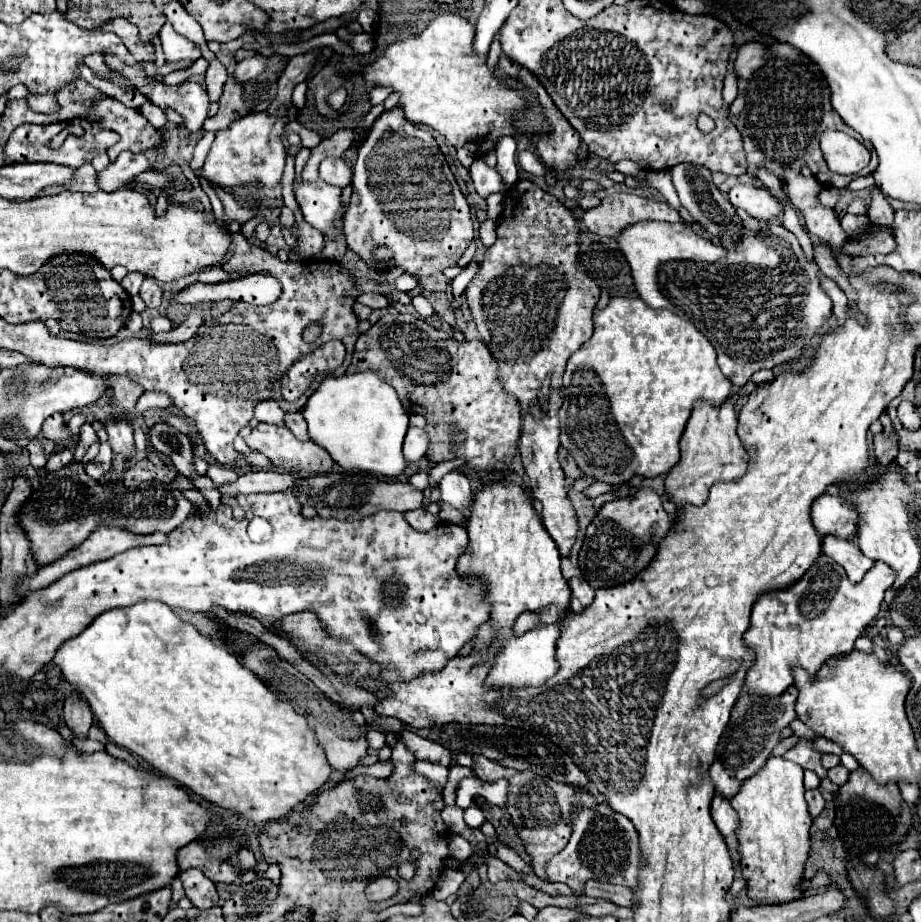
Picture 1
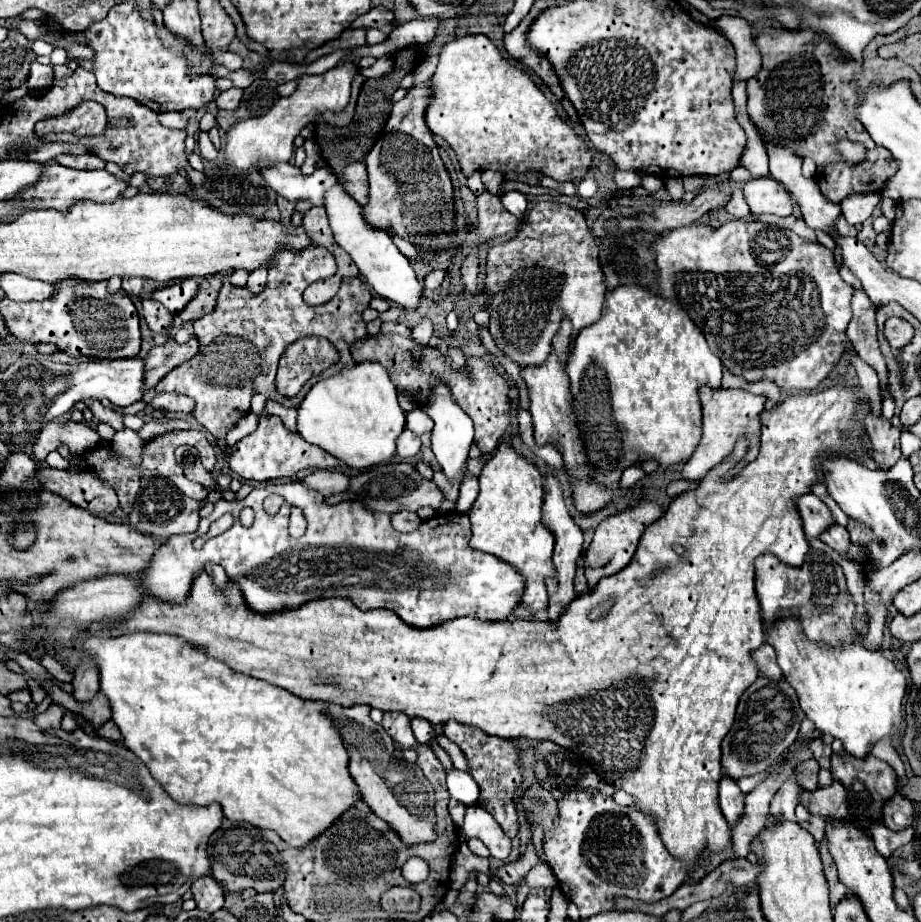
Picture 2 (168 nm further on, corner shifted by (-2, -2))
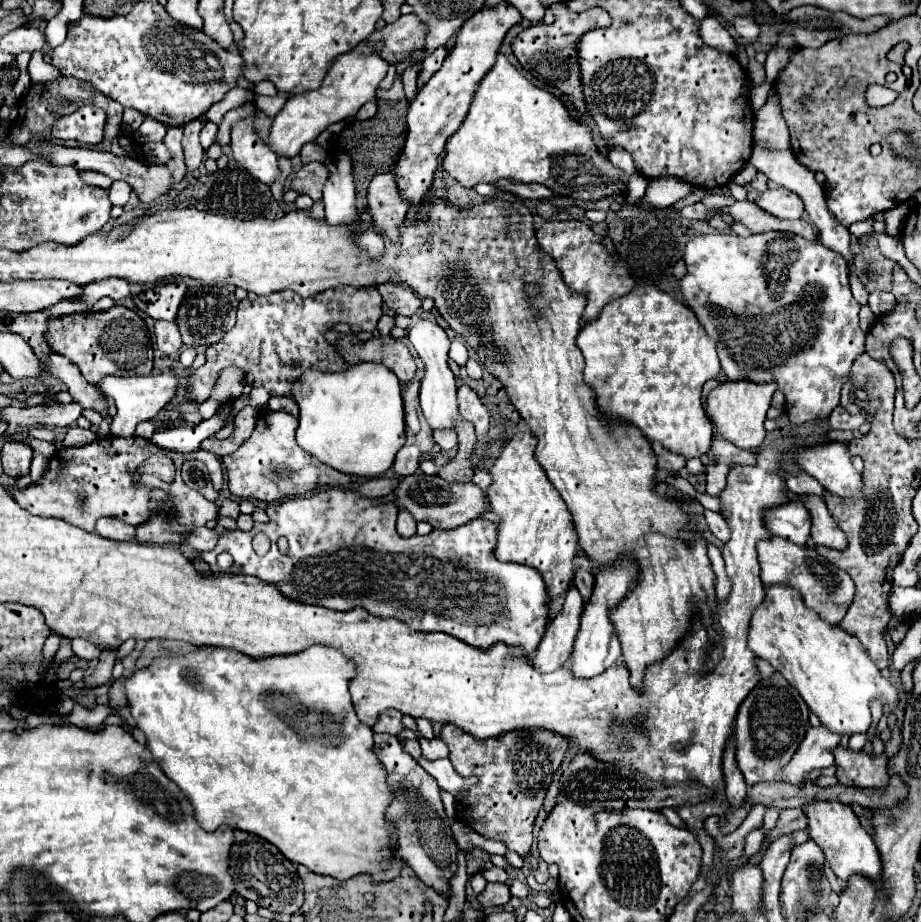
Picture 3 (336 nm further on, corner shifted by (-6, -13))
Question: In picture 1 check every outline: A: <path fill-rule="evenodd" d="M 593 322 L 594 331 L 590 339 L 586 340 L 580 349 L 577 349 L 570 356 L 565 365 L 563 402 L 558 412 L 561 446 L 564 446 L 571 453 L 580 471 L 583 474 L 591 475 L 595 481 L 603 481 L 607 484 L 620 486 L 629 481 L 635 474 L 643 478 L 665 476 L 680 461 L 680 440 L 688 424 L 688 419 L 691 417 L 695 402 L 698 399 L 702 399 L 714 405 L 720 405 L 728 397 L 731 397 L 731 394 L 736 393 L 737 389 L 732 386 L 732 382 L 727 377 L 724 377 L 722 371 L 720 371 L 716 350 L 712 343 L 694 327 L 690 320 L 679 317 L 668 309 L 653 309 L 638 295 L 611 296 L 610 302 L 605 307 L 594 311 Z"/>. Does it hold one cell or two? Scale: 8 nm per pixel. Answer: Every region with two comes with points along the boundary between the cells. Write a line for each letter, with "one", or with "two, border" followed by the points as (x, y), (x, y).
A: one

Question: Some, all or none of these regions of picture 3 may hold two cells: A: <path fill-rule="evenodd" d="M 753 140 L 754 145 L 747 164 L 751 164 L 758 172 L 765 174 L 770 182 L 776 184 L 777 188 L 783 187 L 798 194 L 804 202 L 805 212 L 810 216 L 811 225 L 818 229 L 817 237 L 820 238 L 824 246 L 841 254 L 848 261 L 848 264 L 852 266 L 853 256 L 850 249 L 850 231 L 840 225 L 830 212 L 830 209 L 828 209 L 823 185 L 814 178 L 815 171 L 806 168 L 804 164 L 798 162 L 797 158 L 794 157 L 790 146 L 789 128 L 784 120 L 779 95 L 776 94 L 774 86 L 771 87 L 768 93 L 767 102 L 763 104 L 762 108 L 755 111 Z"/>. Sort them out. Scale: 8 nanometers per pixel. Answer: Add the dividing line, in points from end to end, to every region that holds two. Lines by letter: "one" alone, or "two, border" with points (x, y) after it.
A: two, border (754, 144), (762, 144), (770, 149), (790, 149)

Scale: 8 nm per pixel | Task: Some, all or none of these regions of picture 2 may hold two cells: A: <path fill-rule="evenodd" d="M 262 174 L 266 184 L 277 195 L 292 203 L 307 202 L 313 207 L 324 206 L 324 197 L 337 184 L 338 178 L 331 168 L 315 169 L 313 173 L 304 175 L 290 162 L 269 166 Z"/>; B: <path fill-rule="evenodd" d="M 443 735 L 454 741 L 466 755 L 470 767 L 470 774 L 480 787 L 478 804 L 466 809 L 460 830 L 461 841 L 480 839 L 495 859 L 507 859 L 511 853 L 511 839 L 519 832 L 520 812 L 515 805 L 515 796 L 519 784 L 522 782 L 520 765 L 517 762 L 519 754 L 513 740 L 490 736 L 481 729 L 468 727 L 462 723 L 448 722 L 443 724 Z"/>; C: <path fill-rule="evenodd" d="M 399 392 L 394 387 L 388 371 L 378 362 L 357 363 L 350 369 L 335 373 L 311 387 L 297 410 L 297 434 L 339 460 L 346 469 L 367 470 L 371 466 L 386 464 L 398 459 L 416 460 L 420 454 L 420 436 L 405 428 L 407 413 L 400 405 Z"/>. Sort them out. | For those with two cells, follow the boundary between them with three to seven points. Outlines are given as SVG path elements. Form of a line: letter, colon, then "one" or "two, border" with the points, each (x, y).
A: one
B: two, border (476, 804), (497, 823), (510, 839)
C: two, border (405, 428), (399, 434), (395, 443), (397, 456)

